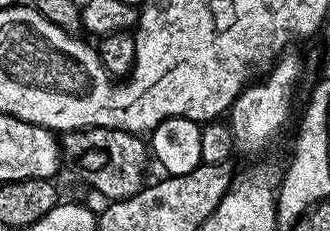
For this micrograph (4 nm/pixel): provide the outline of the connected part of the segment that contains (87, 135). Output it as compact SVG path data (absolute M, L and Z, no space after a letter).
M90 126L87 130L69 130L63 135L62 158L65 163L73 162L76 165L77 172L84 177L90 189L97 190L104 200L117 202L144 189L144 173L150 163L150 150L139 134L105 126Z

